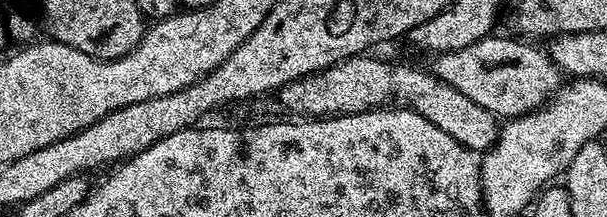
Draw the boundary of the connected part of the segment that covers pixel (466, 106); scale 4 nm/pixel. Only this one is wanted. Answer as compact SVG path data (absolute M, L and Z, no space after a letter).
M371 56L346 58L316 74L293 80L278 90L277 98L291 113L288 115L306 116L311 120L341 114L360 114L388 104L398 104L425 116L425 120L437 124L441 132L449 132L449 136L453 136L453 140L457 140L467 150L486 152L495 143L495 115L481 108L481 104L473 104L469 96L461 96L457 88L442 82L430 69L418 70L415 66L402 66L399 62L382 62L379 58L367 57Z

